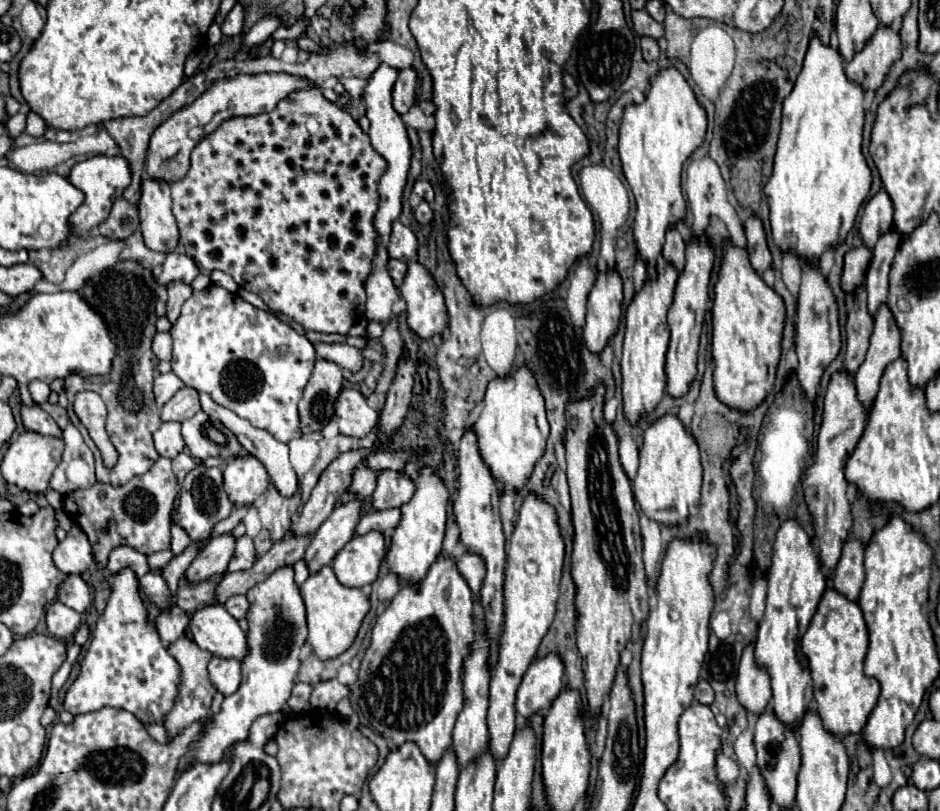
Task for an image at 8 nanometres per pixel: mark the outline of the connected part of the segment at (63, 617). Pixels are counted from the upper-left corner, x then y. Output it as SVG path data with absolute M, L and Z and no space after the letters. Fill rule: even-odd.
M60 600L52 602L46 610L46 624L52 636L64 640L68 636L72 636L76 632L76 628L82 622L82 614L78 614L76 610L68 608L66 604L62 604Z

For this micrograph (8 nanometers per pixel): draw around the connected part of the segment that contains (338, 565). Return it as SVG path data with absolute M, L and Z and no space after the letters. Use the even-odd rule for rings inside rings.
M376 530L368 532L368 534L358 534L354 536L336 556L332 562L332 568L336 572L336 578L344 584L344 586L352 586L352 588L362 588L364 584L372 584L378 576L378 568L380 562L384 558L384 536Z

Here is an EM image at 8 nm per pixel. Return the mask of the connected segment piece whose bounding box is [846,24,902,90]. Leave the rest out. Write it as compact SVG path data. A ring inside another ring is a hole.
M878 26L866 46L846 64L846 74L854 82L860 82L864 90L876 90L882 86L892 62L900 58L902 40L892 26Z

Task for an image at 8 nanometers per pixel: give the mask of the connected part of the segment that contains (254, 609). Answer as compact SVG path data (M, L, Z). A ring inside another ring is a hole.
M282 566L282 568L274 570L264 582L258 582L254 588L250 588L246 598L250 602L250 610L246 614L246 618L248 618L248 634L246 634L248 636L246 638L248 652L246 652L244 660L242 660L242 684L234 694L226 696L220 714L212 716L214 726L208 728L206 734L194 744L194 748L190 750L192 758L184 766L188 766L190 762L220 762L220 758L228 752L228 748L234 742L244 740L248 736L248 730L250 730L252 722L258 716L280 712L286 706L286 702L290 698L290 692L292 692L292 686L296 682L296 674L298 674L298 668L300 668L298 654L300 654L300 648L306 642L308 628L306 628L304 600L300 596L300 588L294 582L294 568L292 566Z

